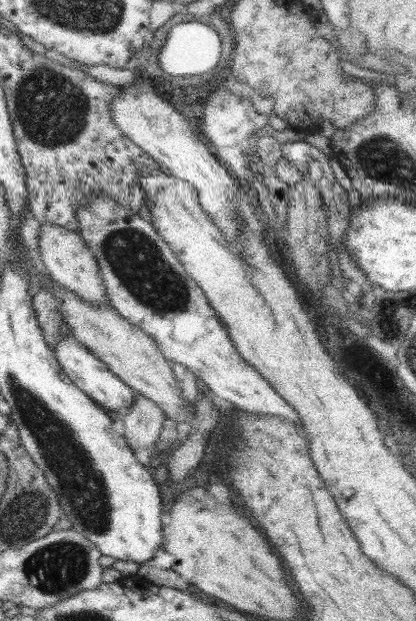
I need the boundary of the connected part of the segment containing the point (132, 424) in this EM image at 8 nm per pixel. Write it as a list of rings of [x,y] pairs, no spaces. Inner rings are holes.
[[[137,393],[135,401],[131,403],[129,410],[122,416],[126,444],[131,448],[148,448],[159,442],[159,436],[163,427],[166,414],[151,399]]]

